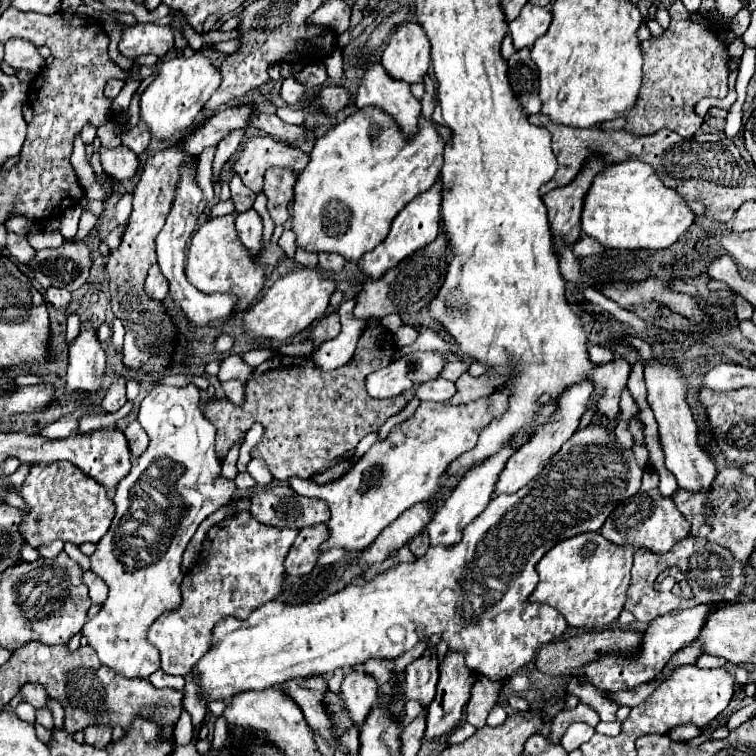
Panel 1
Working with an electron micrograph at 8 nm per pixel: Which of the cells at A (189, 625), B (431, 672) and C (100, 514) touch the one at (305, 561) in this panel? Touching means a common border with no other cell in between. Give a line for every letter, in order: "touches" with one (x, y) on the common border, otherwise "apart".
A: touches (286, 554)
B: apart
C: apart

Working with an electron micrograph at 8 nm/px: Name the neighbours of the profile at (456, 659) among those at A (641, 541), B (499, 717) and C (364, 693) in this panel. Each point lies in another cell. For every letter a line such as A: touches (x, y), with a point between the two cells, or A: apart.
A: apart
B: apart
C: apart

